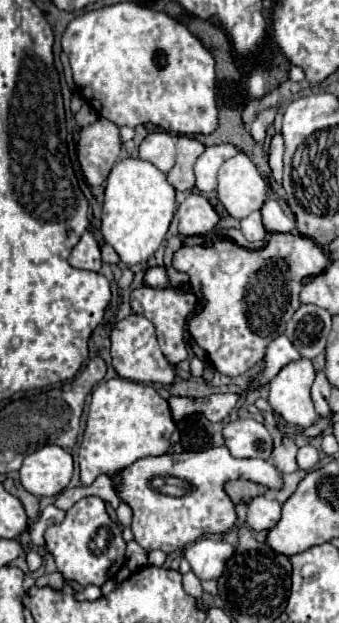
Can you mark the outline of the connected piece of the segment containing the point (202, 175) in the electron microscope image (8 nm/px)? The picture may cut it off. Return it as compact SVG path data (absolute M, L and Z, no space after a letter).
M218 144L218 146L208 146L204 150L202 156L198 156L196 164L194 164L194 172L196 172L196 188L200 192L212 192L216 190L218 182L216 182L216 174L218 168L222 166L224 160L232 158L234 154L238 154L238 148L234 144Z

